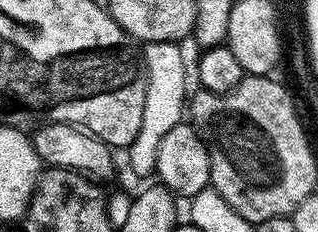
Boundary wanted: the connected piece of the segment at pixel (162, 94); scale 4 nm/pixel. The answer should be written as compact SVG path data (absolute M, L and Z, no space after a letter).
M164 41L148 42L143 49L143 68L145 70L145 98L143 99L143 121L139 123L139 133L127 147L129 165L145 177L157 167L159 143L167 136L171 127L182 124L183 114L187 109L187 93L185 97L185 57L181 54L180 44Z

